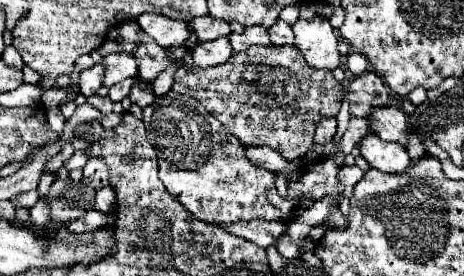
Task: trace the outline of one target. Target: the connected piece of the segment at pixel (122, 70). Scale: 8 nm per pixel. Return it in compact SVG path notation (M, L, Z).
M115 52L115 54L107 54L101 58L103 66L105 66L105 74L103 74L103 86L111 88L113 84L125 80L125 78L135 78L135 58L131 54L125 52Z

